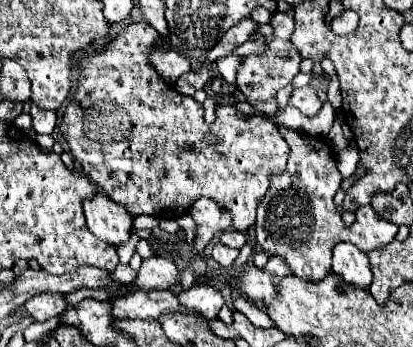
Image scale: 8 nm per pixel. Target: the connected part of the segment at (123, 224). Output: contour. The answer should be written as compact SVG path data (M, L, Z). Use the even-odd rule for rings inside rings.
M96 192L92 198L86 198L82 206L88 230L94 236L106 240L112 246L120 246L130 238L132 216L122 204L114 202L102 192Z

